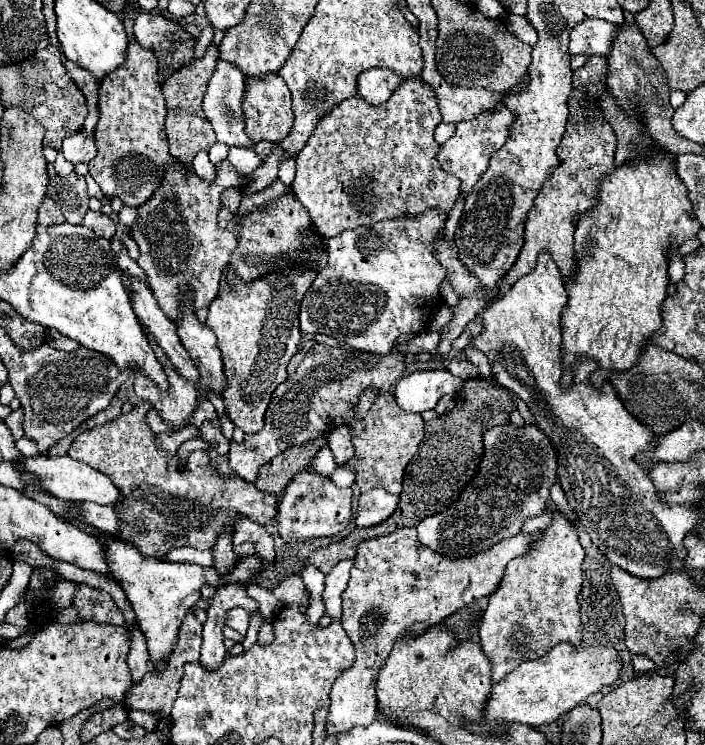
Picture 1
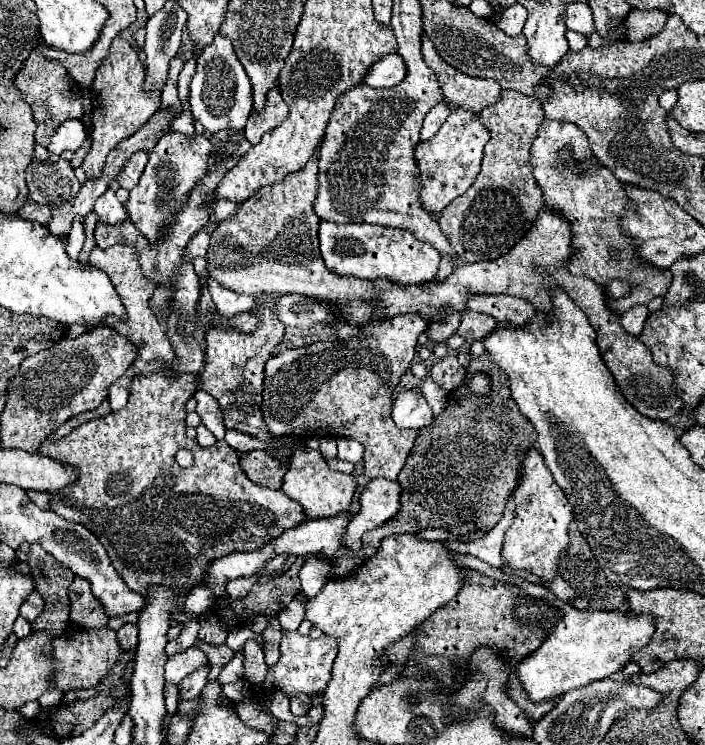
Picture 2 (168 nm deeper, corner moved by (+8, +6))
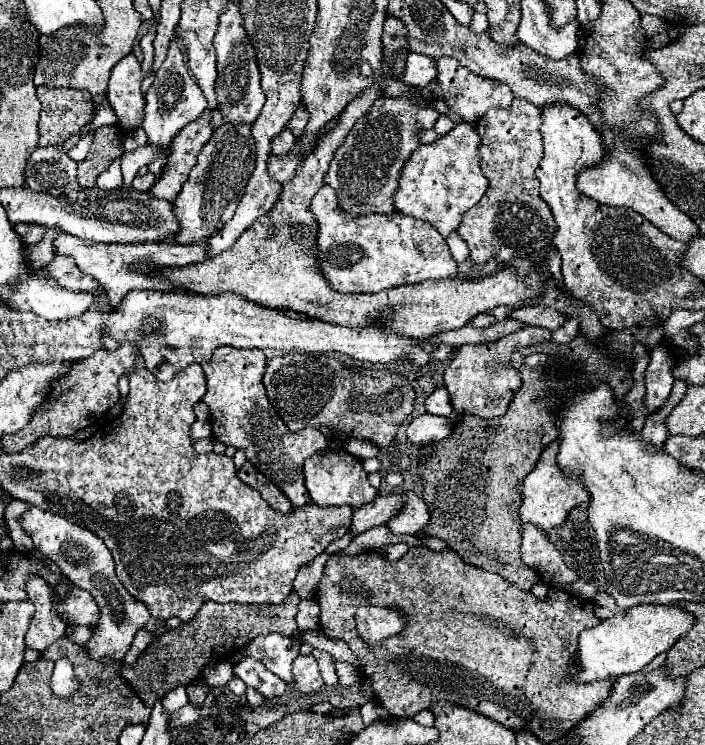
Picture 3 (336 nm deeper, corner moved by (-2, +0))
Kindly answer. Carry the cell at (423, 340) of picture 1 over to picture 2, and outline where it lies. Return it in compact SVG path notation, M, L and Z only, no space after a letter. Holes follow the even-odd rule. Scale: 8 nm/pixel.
M452 313L452 315L444 317L442 321L430 325L430 327L426 329L430 341L440 343L440 341L446 341L450 335L454 335L456 329L458 329L458 325L460 325L460 317L462 317L462 313Z

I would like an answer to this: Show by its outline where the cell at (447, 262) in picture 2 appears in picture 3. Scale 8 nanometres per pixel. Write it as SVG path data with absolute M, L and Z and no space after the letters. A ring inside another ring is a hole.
M454 231L452 235L448 235L446 237L446 243L448 243L448 247L450 247L450 253L452 253L452 257L454 257L454 261L458 263L458 265L462 265L464 263L464 259L468 259L468 247L466 247L466 243L464 243L464 239L460 239L460 235Z

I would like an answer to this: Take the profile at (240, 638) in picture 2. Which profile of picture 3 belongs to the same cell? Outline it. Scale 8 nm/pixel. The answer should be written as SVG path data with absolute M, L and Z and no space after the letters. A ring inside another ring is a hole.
M276 633L260 635L260 637L252 639L252 643L248 643L244 647L244 651L248 655L252 655L254 659L264 661L264 665L274 675L278 675L286 683L292 683L290 665L294 661L294 657L300 653L300 643L296 637L282 637Z

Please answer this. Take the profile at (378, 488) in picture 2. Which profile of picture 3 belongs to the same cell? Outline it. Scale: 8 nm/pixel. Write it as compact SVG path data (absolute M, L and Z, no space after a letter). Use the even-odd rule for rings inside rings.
M404 491L402 495L406 501L402 503L400 511L396 511L396 515L386 523L386 527L396 535L414 535L428 523L430 515L422 497L418 497L414 491Z

